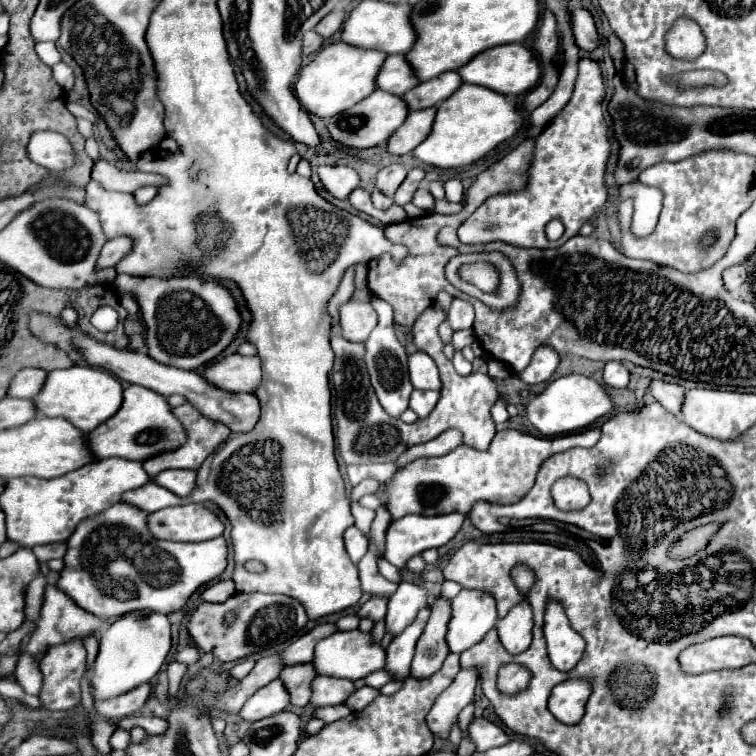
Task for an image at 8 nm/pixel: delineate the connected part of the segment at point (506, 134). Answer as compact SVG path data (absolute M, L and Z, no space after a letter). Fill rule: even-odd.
M463 84L453 96L447 98L447 102L439 104L431 136L419 144L413 154L421 162L437 168L469 166L495 150L501 142L515 136L521 126L523 116L513 98L507 98L485 86Z

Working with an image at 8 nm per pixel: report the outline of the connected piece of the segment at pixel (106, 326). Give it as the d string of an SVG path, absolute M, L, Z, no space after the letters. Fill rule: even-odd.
M103 306L95 310L95 314L91 316L91 324L101 332L110 332L118 325L118 313L109 306Z

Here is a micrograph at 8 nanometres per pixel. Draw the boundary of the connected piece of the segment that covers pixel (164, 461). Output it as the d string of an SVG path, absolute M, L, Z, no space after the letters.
M183 404L183 406L179 406L179 408L173 408L173 412L175 412L175 416L181 420L181 424L185 426L185 430L187 430L187 444L183 444L181 448L177 448L177 450L173 450L173 452L163 452L163 454L159 454L159 456L153 456L153 458L149 458L149 460L145 460L143 462L143 468L147 470L147 474L153 478L153 476L157 476L159 472L163 472L163 470L169 470L169 468L185 468L185 470L199 470L201 468L201 464L205 462L205 458L207 456L211 456L213 452L215 452L215 448L221 444L221 442L225 442L227 438L229 438L229 434L231 434L231 430L225 426L225 424L219 424L219 422L211 422L211 420L207 420L205 416L199 416L199 412L195 412L195 408L191 408L191 404Z

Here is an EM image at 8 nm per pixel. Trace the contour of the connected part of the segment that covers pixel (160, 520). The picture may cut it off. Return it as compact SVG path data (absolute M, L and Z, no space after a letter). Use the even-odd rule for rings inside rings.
M203 504L157 510L147 516L147 526L157 540L173 542L203 542L223 534L223 524Z

